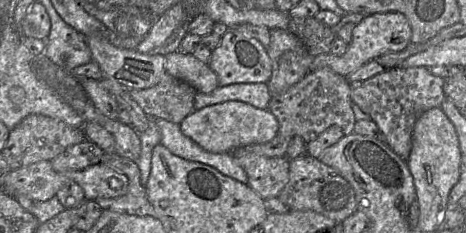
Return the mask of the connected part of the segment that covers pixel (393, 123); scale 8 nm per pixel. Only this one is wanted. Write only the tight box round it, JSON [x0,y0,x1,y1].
[351,67,445,161]

